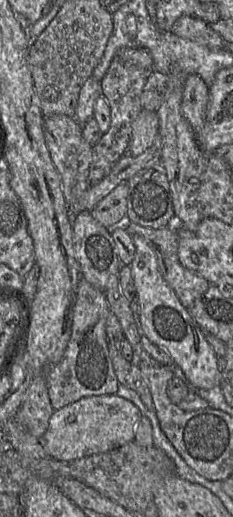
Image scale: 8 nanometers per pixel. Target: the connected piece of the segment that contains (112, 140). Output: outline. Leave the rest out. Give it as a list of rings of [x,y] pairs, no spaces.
[[[122,47],[113,56],[106,74],[99,82],[100,93],[107,100],[111,110],[109,129],[92,147],[89,166],[89,184],[104,179],[114,164],[127,154],[132,137],[132,125],[140,113],[141,94],[148,77],[153,73],[153,59],[150,52],[142,47]]]

